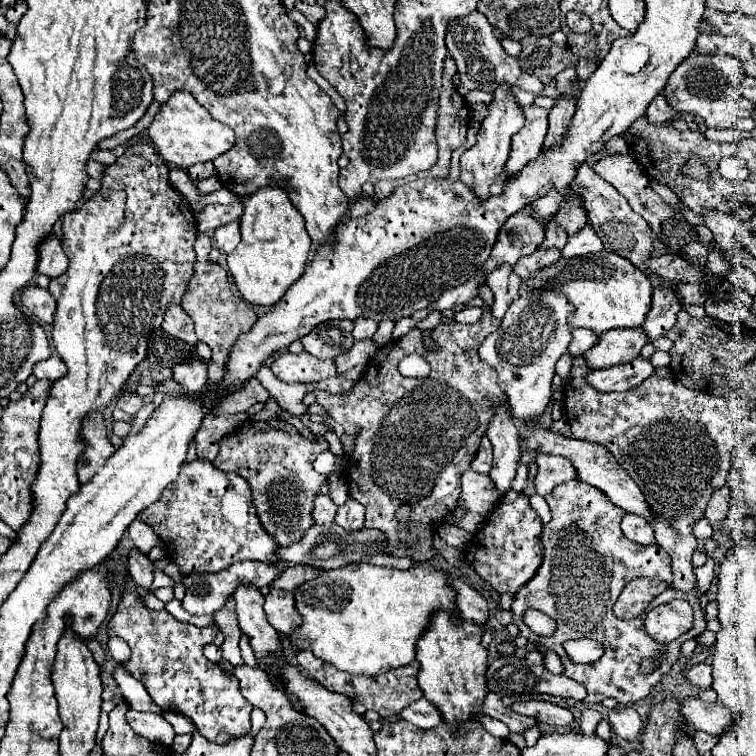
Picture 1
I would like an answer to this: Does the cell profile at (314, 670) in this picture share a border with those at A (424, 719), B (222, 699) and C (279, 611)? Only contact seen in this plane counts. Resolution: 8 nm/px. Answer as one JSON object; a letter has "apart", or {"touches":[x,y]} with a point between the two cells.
{"A":{"touches":[407,706]},"B":"apart","C":"apart"}

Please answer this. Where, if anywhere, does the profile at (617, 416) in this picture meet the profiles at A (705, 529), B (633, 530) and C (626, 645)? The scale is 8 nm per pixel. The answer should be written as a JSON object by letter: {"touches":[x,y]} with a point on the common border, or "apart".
{"A":{"touches":[693,526]},"B":{"touches":[653,532]},"C":{"touches":[672,578]}}

